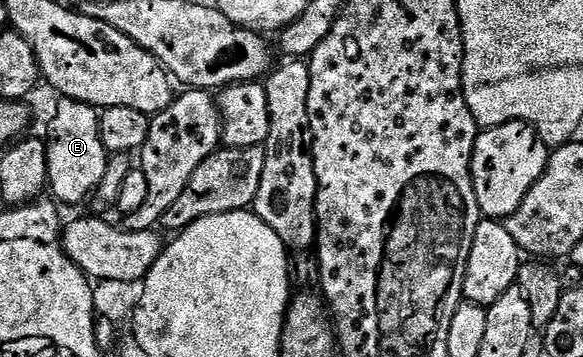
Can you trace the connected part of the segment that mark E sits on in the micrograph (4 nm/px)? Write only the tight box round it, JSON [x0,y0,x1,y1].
[46,100,108,205]

